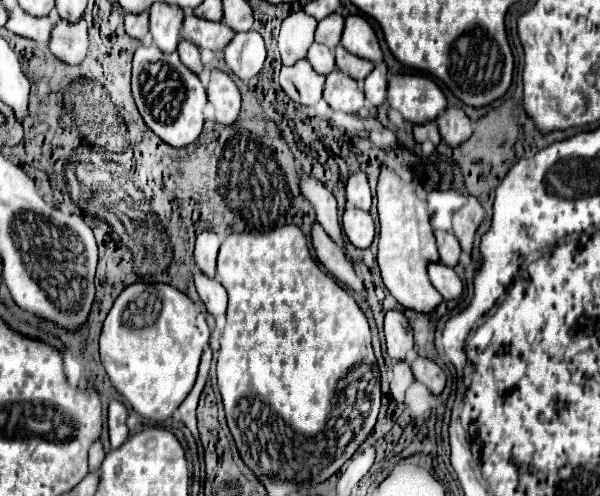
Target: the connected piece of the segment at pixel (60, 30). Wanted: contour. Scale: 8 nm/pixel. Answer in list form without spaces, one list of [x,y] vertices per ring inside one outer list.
[[[59,20],[51,34],[49,50],[57,60],[61,60],[67,66],[77,66],[87,56],[87,22],[81,20],[77,24],[67,24],[65,20]]]

